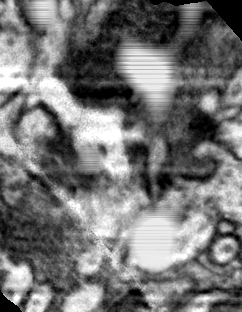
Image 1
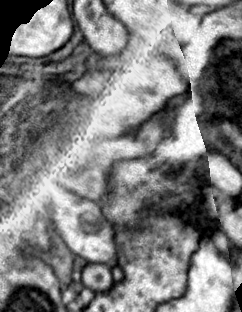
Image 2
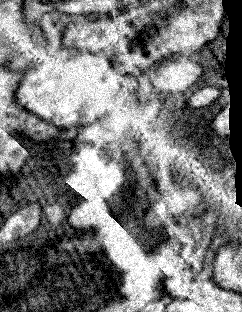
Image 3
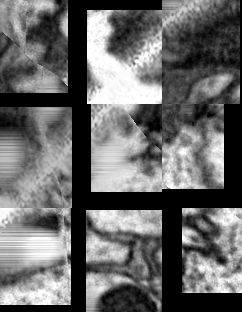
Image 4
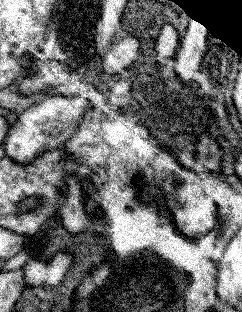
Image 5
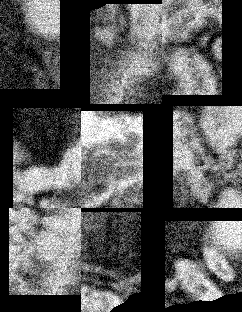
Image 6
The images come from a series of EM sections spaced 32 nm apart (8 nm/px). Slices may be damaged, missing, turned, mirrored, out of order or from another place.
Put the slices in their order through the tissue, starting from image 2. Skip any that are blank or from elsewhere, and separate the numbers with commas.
2, 5, 1, 6, 4, 3

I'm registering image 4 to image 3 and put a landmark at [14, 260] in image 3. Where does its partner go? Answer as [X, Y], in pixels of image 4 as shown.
[222, 54]

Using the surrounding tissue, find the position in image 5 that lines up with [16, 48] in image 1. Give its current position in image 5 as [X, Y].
[231, 293]

